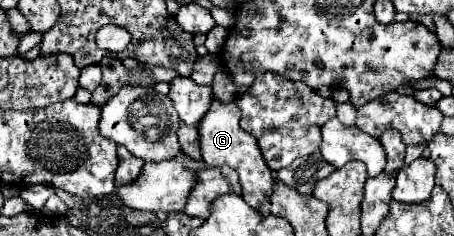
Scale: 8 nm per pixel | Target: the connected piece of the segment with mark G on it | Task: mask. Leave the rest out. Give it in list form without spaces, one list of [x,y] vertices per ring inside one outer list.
[[[212,100],[210,110],[204,114],[200,120],[198,134],[200,134],[200,150],[202,150],[202,160],[208,166],[220,166],[228,164],[232,166],[238,176],[240,176],[240,186],[242,186],[242,198],[246,204],[252,208],[258,208],[268,196],[272,194],[272,184],[274,184],[274,174],[270,168],[266,168],[262,152],[258,148],[258,142],[254,140],[252,134],[240,128],[240,108],[230,102],[230,104],[220,104],[218,100]]]

